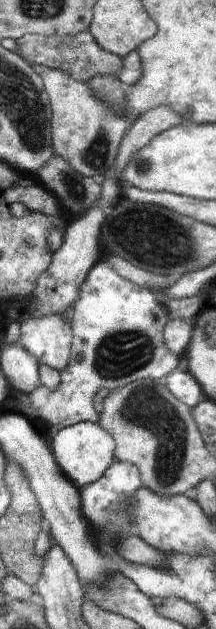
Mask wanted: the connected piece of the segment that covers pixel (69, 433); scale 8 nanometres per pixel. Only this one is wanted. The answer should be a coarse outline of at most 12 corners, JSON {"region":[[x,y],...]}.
{"region":[[100,422],[60,429],[51,452],[80,490],[116,460]]}

